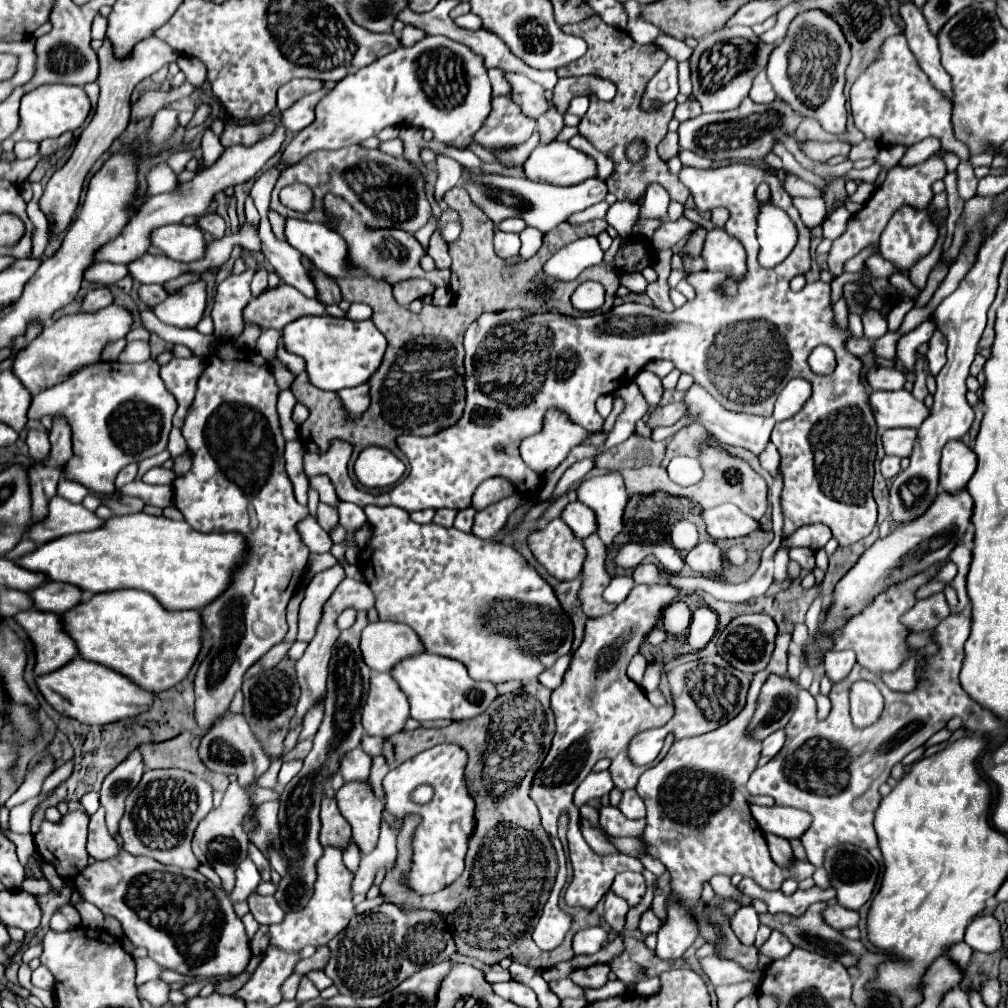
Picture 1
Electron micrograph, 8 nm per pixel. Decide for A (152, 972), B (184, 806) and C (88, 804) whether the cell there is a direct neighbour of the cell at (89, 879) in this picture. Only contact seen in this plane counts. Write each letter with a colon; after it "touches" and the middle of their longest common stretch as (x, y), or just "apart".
A: touches (155, 962)
B: touches (157, 860)
C: apart

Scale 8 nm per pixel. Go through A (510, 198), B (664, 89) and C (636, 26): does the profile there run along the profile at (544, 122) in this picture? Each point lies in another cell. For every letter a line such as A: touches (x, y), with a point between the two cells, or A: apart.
A: apart
B: apart
C: apart

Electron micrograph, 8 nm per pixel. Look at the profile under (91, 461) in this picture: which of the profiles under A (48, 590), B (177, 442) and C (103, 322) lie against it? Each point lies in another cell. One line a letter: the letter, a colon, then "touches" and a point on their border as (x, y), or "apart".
A: apart
B: touches (167, 437)
C: touches (68, 378)

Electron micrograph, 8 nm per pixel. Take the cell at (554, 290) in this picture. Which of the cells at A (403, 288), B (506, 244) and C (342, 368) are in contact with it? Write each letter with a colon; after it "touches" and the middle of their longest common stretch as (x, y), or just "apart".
A: touches (396, 300)
B: touches (493, 247)
C: touches (385, 349)

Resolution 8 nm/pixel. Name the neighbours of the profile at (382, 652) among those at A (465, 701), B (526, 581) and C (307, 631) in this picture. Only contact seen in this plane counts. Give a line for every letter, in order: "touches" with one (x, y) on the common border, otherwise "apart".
A: touches (404, 659)
B: touches (410, 627)
C: apart

